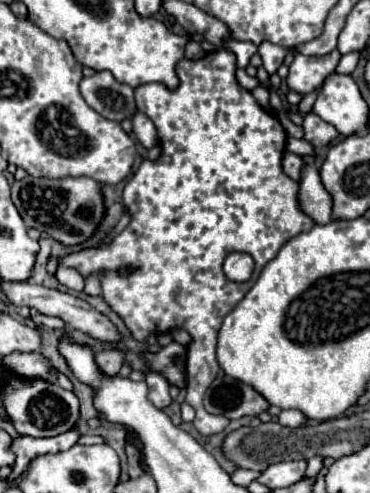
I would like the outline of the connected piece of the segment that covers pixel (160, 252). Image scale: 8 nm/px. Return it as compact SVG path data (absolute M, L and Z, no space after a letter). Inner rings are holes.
M219 47L199 59L179 61L177 89L169 89L163 83L147 83L135 89L137 109L157 127L161 155L155 161L145 159L125 185L123 207L131 213L131 223L113 237L111 243L81 249L75 259L75 269L83 277L91 273L99 275L103 299L125 321L137 341L147 341L149 335L161 335L173 329L185 329L191 335L185 401L197 411L193 425L203 435L219 433L229 425L229 419L215 417L203 407L203 395L219 373L215 345L225 315L245 297L245 291L249 291L261 267L277 255L281 245L315 225L313 219L301 211L297 199L299 183L289 179L281 167L287 145L287 133L281 121L261 109L253 95L237 83L235 71L235 53L227 47ZM233 251L245 251L255 259L255 271L245 283L233 283L223 273L223 261ZM125 269L131 269L131 273L123 275Z

